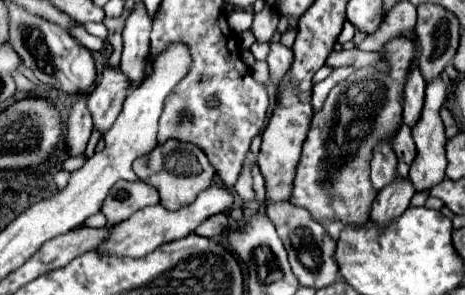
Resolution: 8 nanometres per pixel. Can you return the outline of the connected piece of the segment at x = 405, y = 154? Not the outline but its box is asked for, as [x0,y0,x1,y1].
[393,124,417,164]

